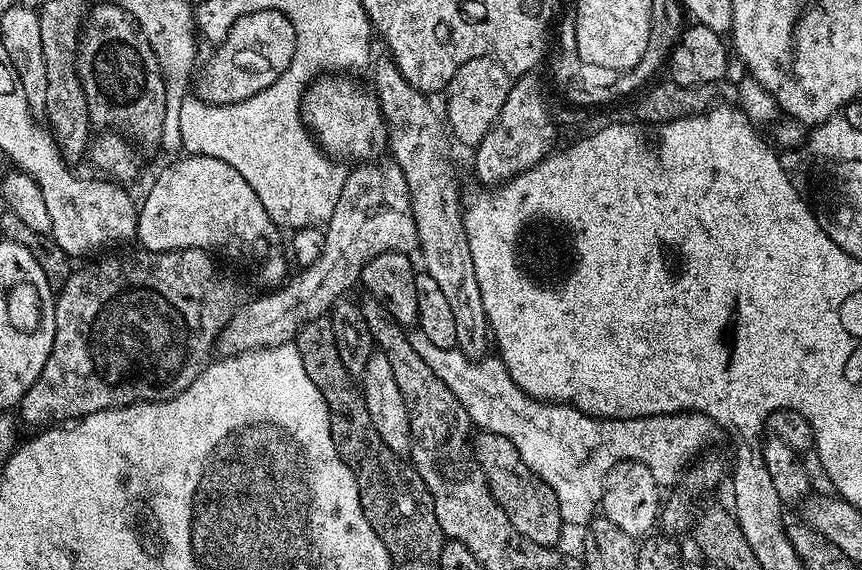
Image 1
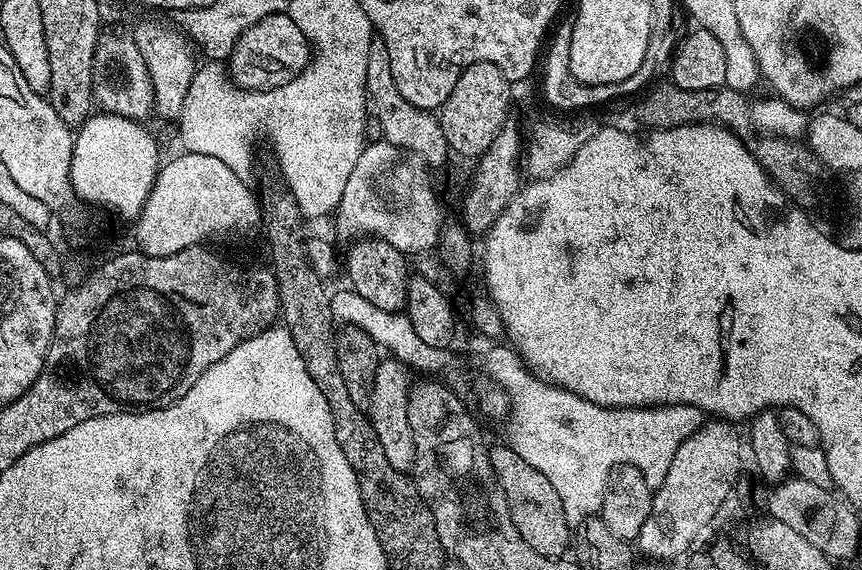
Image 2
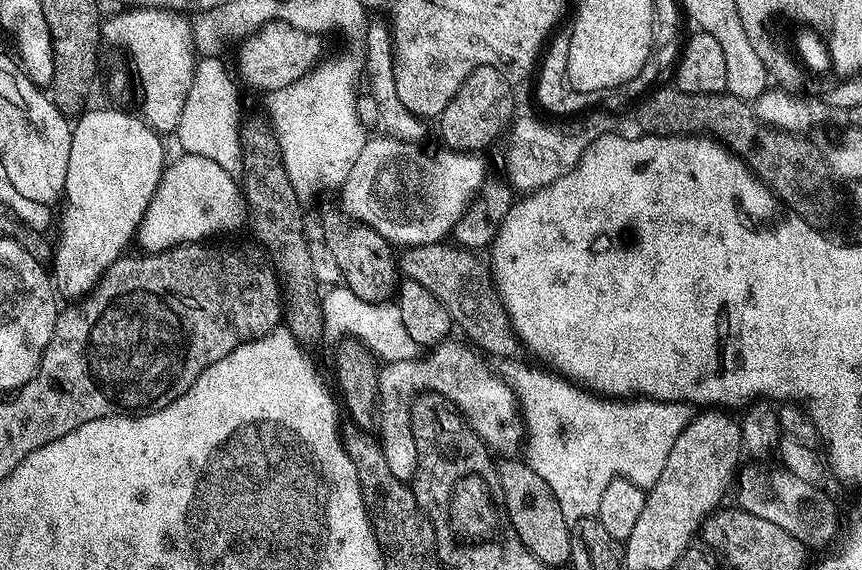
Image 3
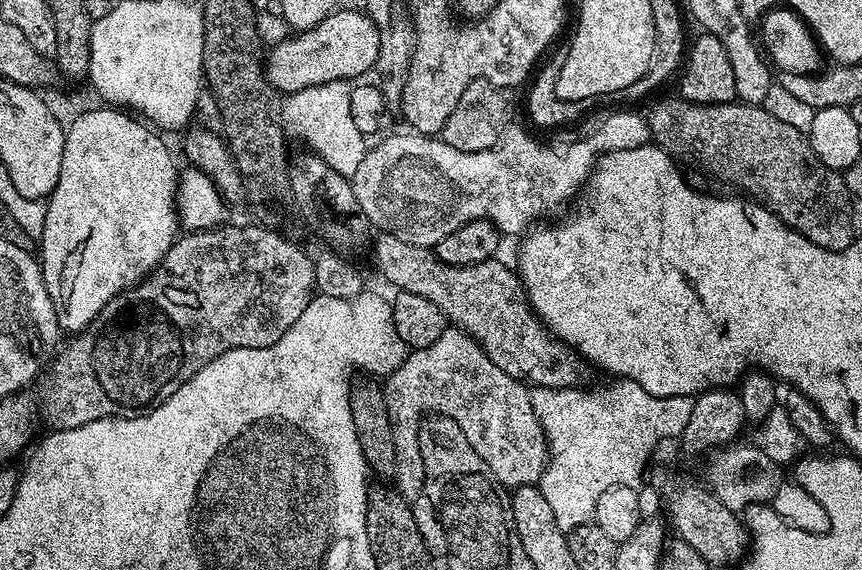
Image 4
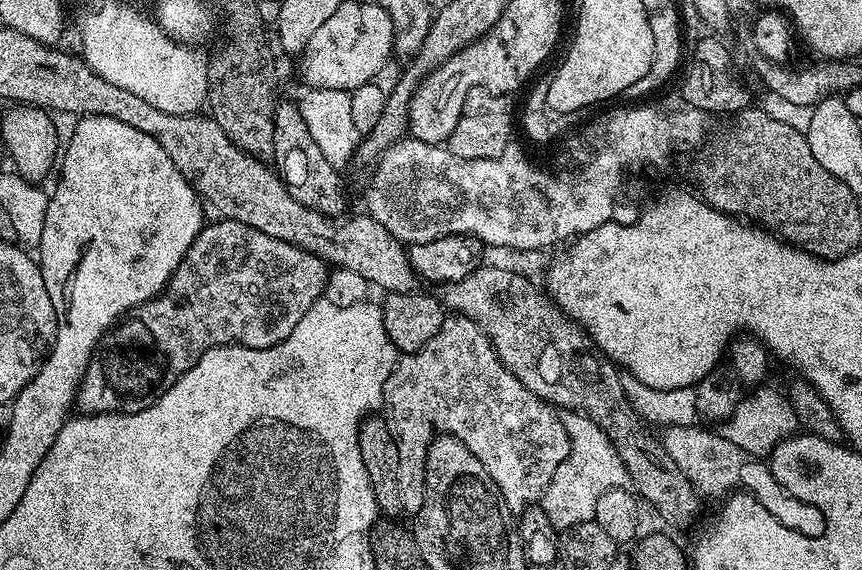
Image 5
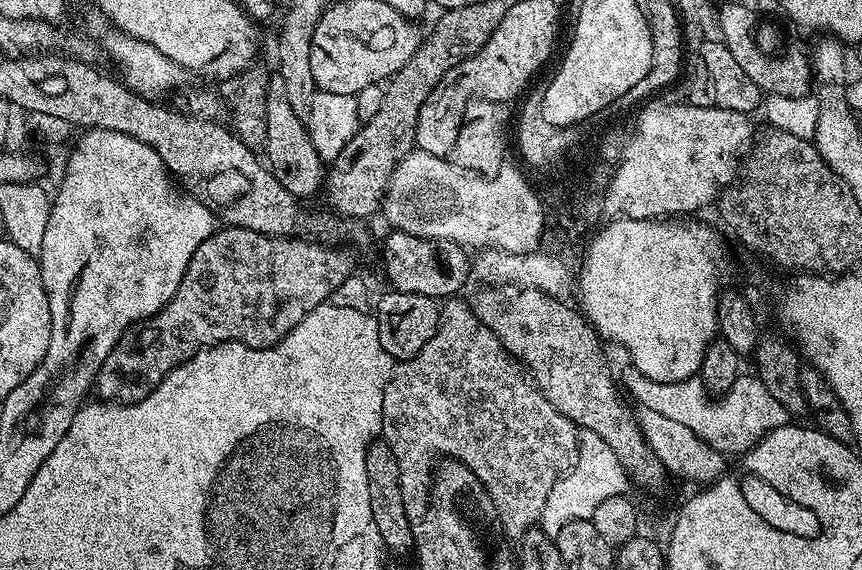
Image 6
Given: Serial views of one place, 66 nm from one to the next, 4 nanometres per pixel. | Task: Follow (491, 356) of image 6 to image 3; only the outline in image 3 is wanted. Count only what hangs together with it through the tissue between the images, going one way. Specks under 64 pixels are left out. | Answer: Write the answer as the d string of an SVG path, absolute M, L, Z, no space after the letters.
M449 338L417 359L394 360L381 367L378 441L394 478L408 482L416 474L416 447L410 414L412 404L421 394L435 394L451 404L463 416L472 433L497 457L512 458L519 448L521 451L526 440L526 425L512 387L499 371L492 372L487 364L489 361L475 347L464 344Z

